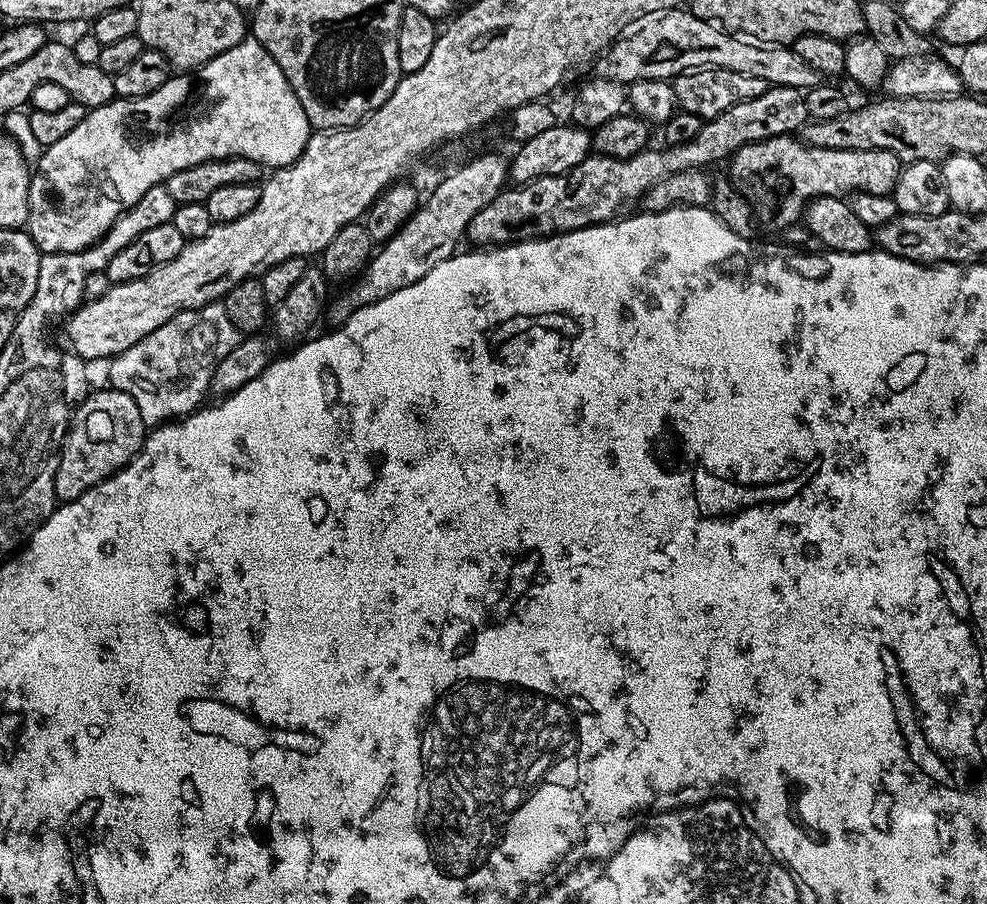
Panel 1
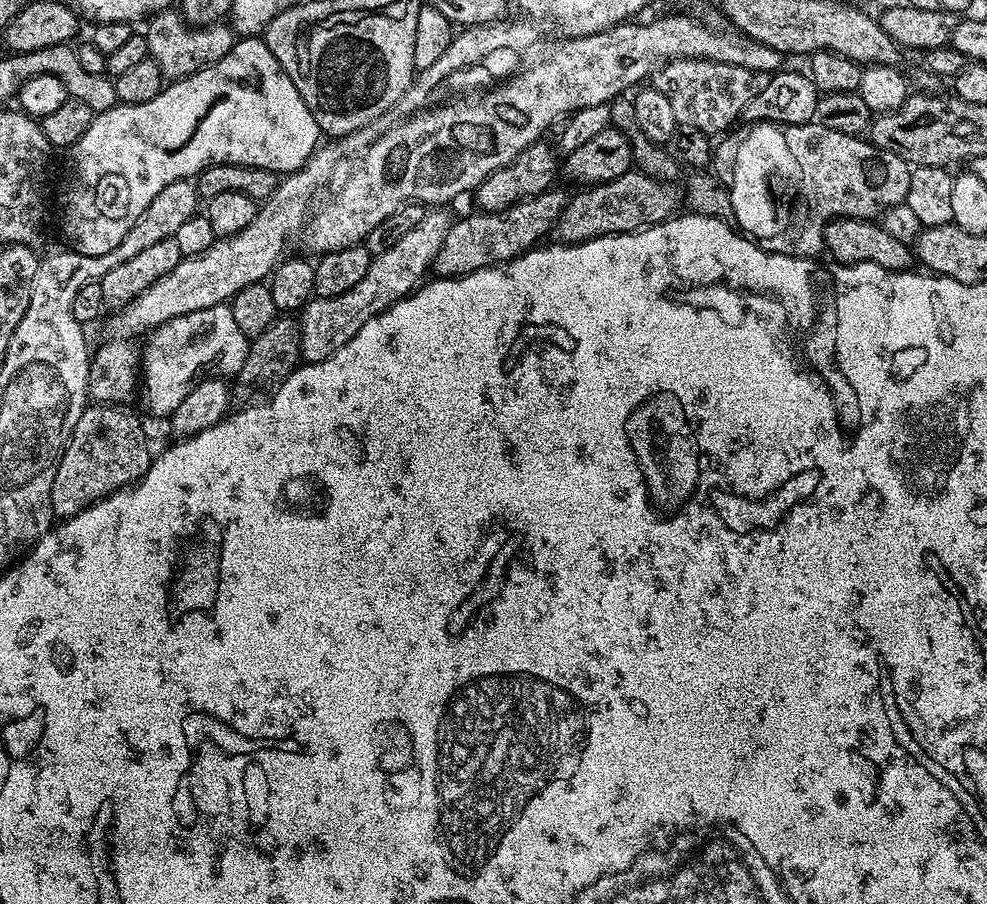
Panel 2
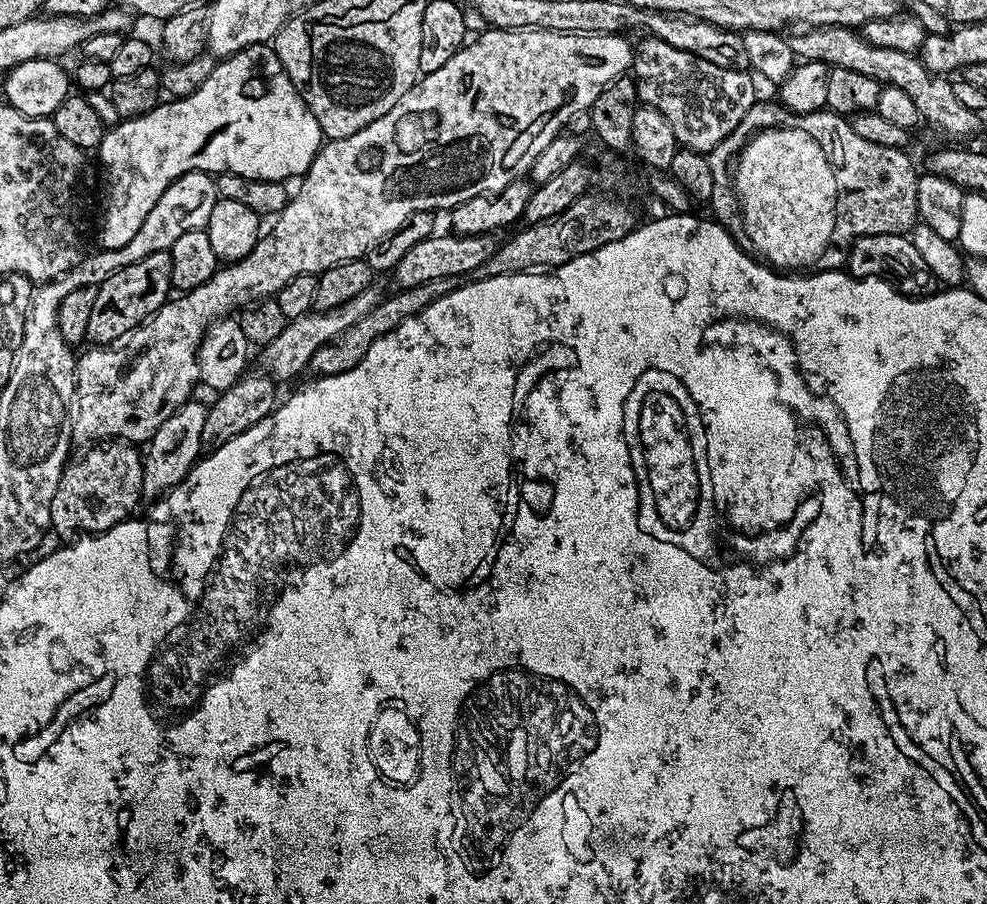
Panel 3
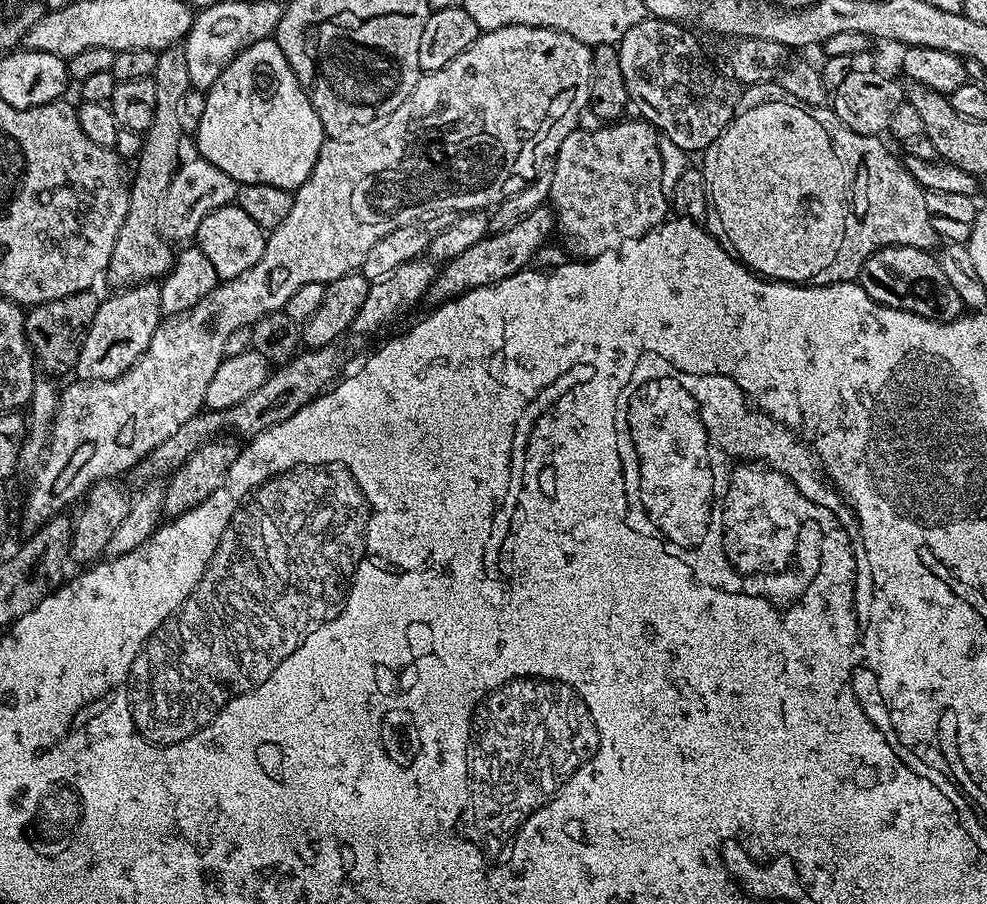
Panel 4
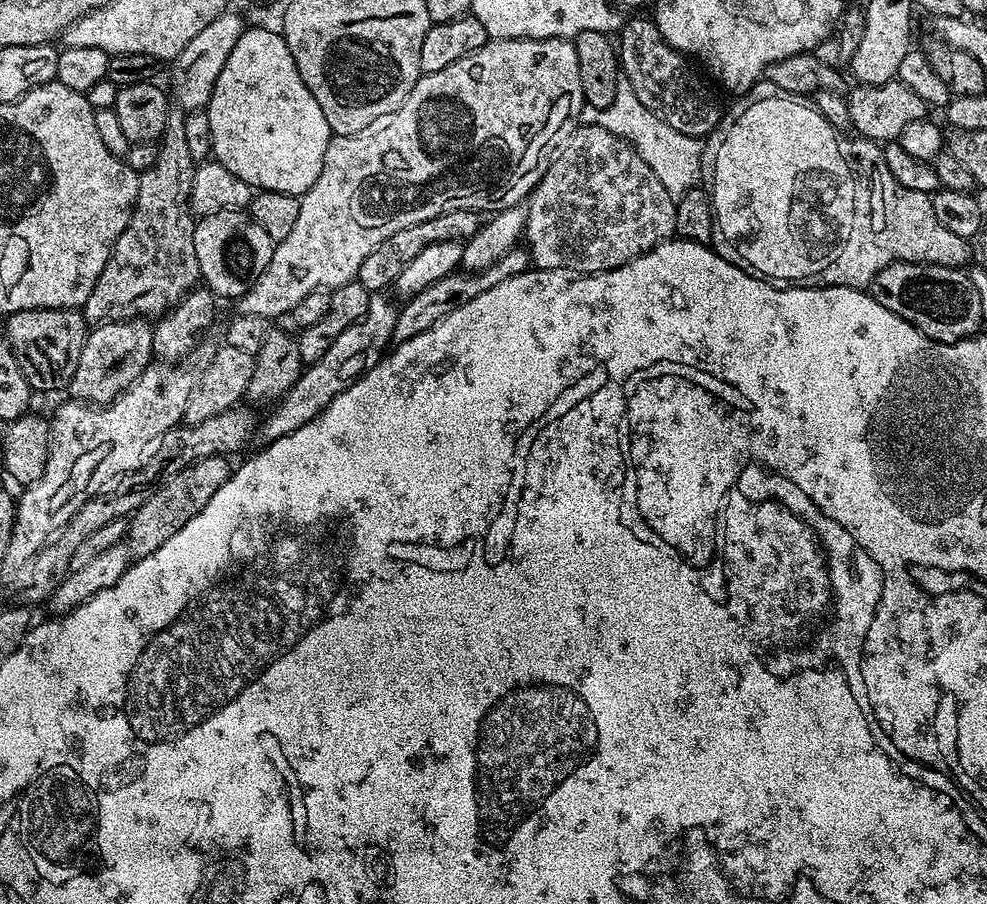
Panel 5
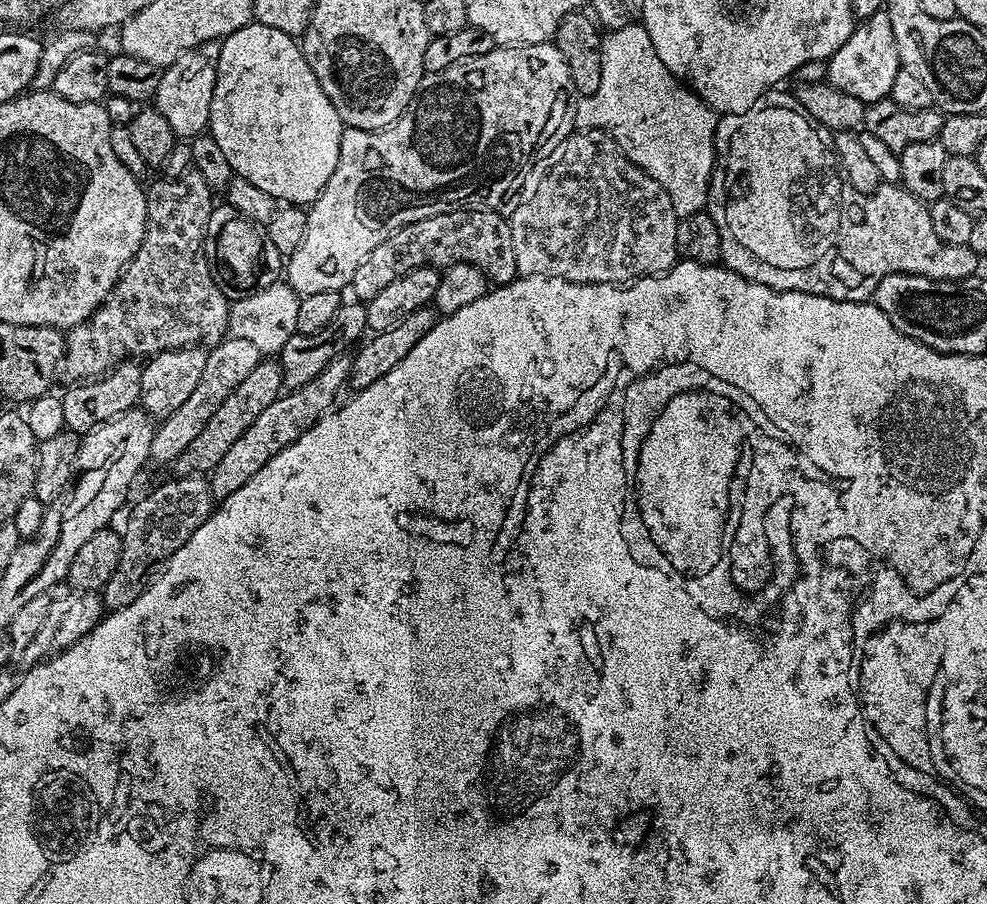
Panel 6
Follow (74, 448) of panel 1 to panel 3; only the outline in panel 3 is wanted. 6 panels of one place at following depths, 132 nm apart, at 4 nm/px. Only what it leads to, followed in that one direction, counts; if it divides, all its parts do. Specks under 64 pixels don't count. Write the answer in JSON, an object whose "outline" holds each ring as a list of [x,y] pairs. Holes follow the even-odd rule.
{"outline":[[[106,440],[85,447],[80,457],[69,459],[64,465],[64,473],[58,482],[58,490],[54,490],[54,498],[50,501],[50,528],[61,536],[61,541],[71,542],[85,534],[105,532],[129,519],[132,512],[142,504],[142,474],[144,458],[137,445],[118,440]]]}

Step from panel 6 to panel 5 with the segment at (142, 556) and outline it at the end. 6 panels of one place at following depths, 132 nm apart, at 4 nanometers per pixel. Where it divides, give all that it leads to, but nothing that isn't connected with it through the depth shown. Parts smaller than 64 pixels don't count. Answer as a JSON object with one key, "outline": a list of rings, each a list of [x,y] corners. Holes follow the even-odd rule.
{"outline":[[[222,456],[202,458],[196,464],[186,466],[182,474],[174,474],[174,478],[166,482],[166,486],[150,494],[150,498],[146,498],[146,502],[142,502],[142,506],[130,517],[126,537],[129,553],[136,558],[149,556],[154,554],[154,550],[158,550],[158,546],[162,546],[162,542],[170,542],[170,538],[174,538],[174,534],[178,534],[178,530],[182,530],[182,526],[186,526],[186,522],[194,518],[194,514],[204,509],[206,502],[214,498],[217,490],[232,475],[234,468],[228,463]]]}

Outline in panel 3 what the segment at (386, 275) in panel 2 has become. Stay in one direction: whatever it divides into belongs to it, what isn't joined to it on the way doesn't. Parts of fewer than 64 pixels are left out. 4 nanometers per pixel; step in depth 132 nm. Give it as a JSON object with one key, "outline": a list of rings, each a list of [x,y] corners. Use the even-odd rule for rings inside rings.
{"outline":[[[369,286],[366,290],[362,290],[362,294],[350,298],[350,302],[346,302],[334,310],[322,313],[313,310],[306,316],[299,316],[288,321],[282,334],[278,334],[278,338],[274,338],[274,342],[263,345],[261,352],[264,353],[260,356],[260,364],[264,368],[261,369],[277,382],[294,379],[300,371],[303,373],[307,369],[310,358],[314,358],[317,350],[322,350],[322,346],[326,346],[326,342],[338,338],[338,334],[342,334],[342,330],[354,326],[360,318],[366,318],[366,314],[370,314],[381,299],[382,292],[379,292],[376,286]]]}

